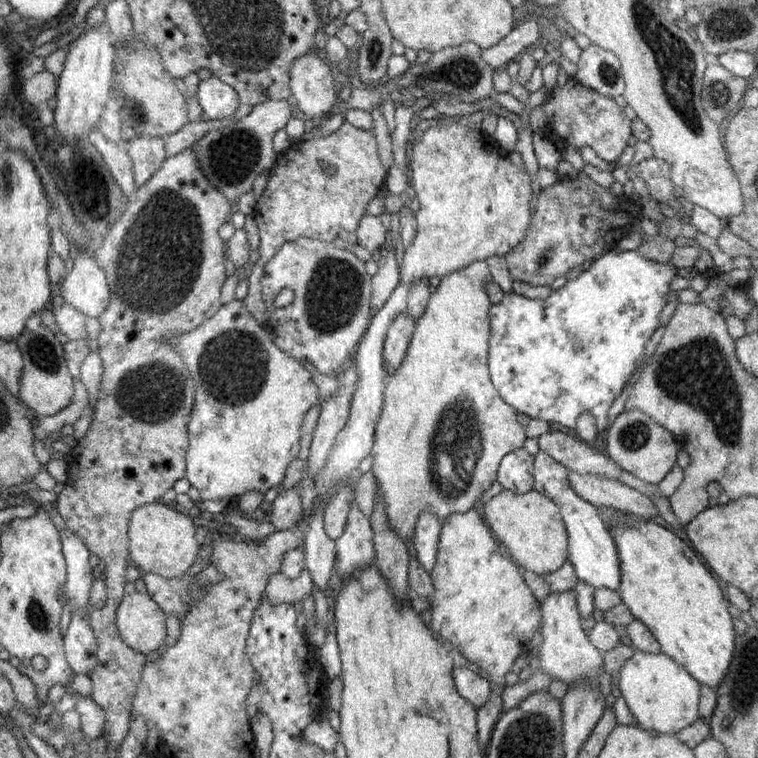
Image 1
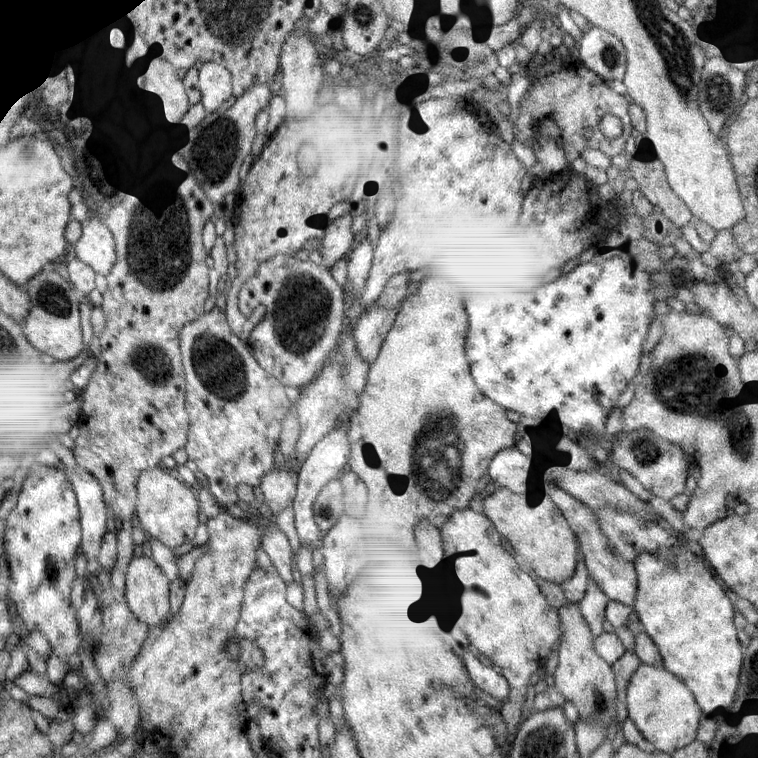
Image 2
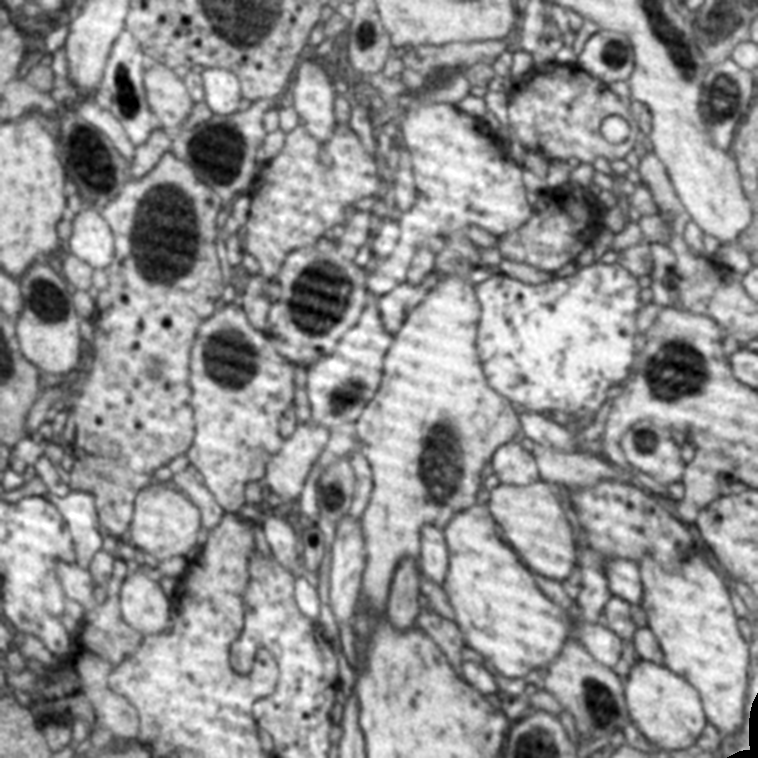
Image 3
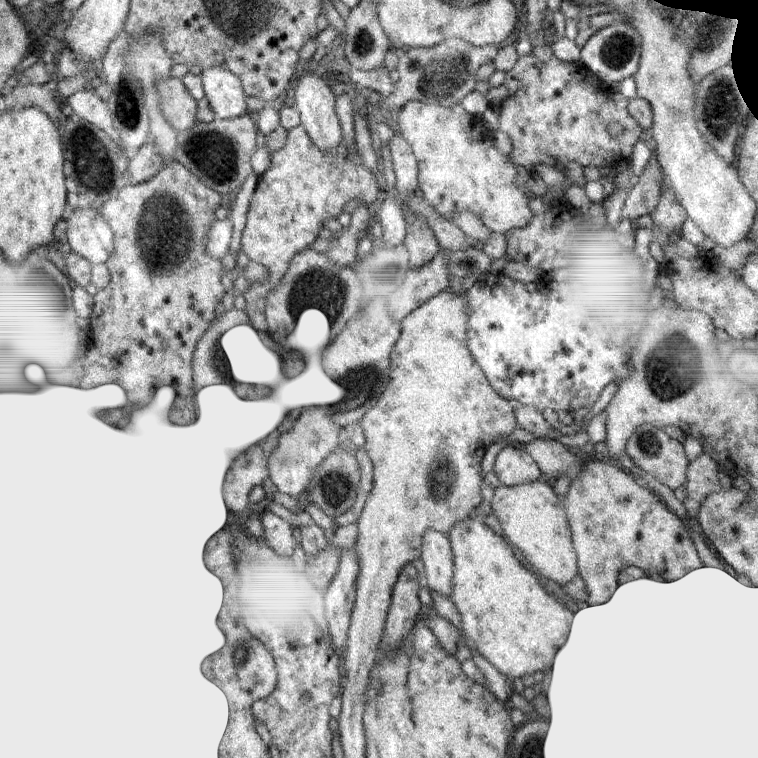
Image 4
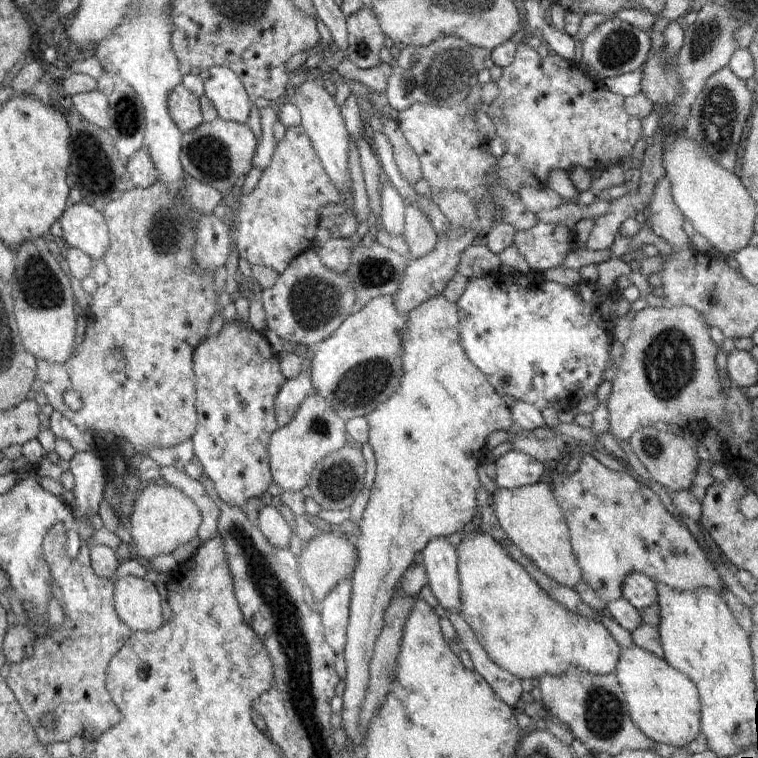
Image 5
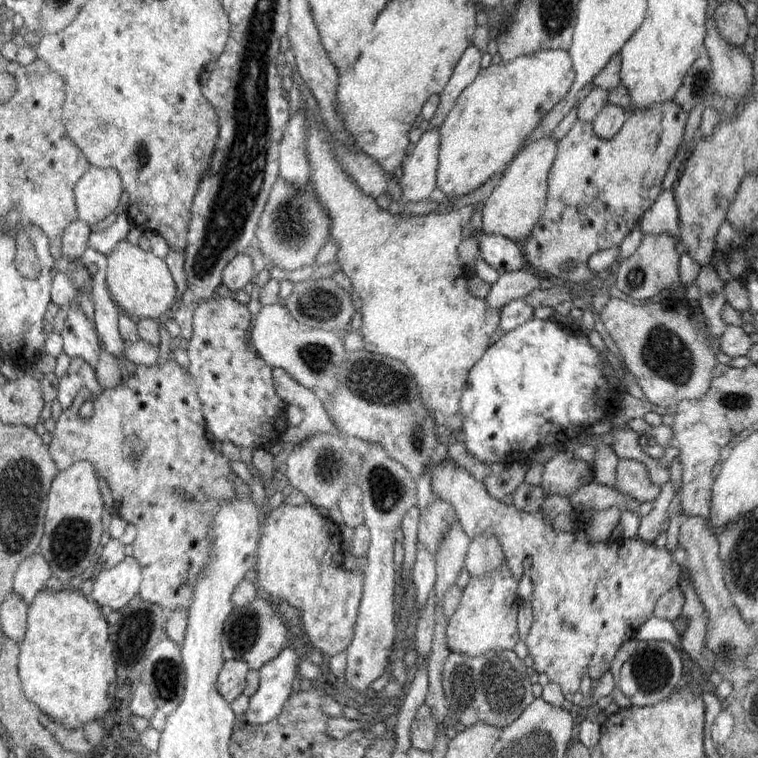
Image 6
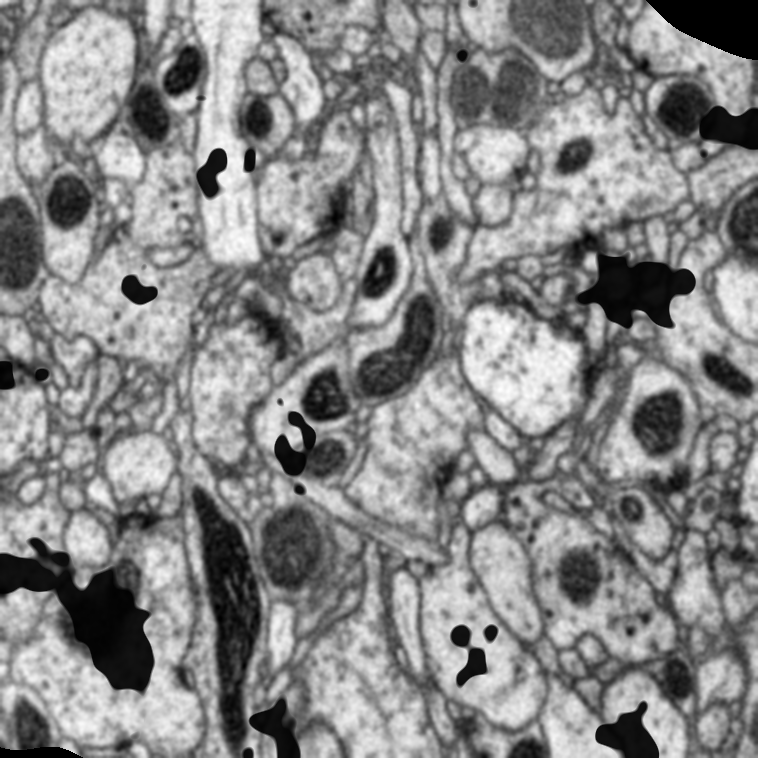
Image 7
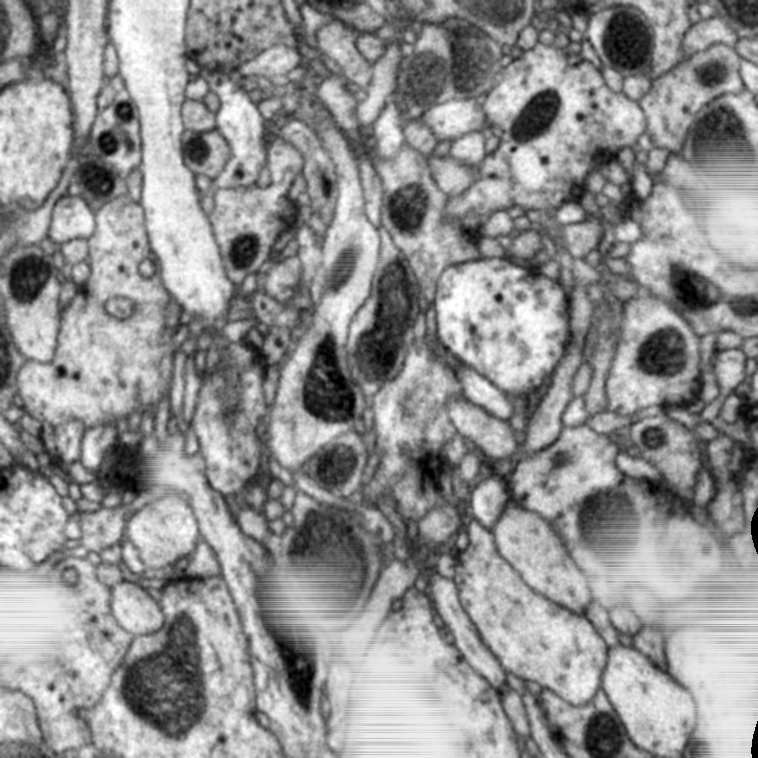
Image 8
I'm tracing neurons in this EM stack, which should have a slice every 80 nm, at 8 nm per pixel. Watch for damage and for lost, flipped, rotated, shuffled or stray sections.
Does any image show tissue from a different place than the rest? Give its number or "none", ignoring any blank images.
none

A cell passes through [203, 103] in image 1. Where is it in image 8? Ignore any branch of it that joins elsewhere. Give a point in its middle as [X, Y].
[238, 120]

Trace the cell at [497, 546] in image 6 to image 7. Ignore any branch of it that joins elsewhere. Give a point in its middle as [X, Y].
[493, 205]

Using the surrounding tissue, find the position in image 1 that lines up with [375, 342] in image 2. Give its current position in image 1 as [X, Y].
[403, 335]

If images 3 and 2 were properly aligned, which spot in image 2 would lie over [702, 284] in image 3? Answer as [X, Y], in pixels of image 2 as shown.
[703, 280]

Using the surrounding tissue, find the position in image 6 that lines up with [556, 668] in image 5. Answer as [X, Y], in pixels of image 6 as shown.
[518, 70]

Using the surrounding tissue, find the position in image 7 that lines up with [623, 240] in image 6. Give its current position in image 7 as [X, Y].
[615, 542]

